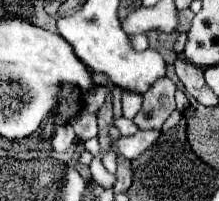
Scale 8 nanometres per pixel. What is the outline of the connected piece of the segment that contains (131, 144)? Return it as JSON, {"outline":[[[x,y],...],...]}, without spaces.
{"outline":[[[137,131],[135,135],[119,137],[119,139],[111,145],[111,149],[105,153],[105,157],[103,157],[105,169],[107,169],[109,173],[115,173],[115,169],[117,169],[115,157],[119,157],[119,155],[129,157],[129,159],[131,159],[131,157],[139,157],[149,145],[153,145],[153,143],[157,141],[159,133],[161,133],[161,131]]]}

